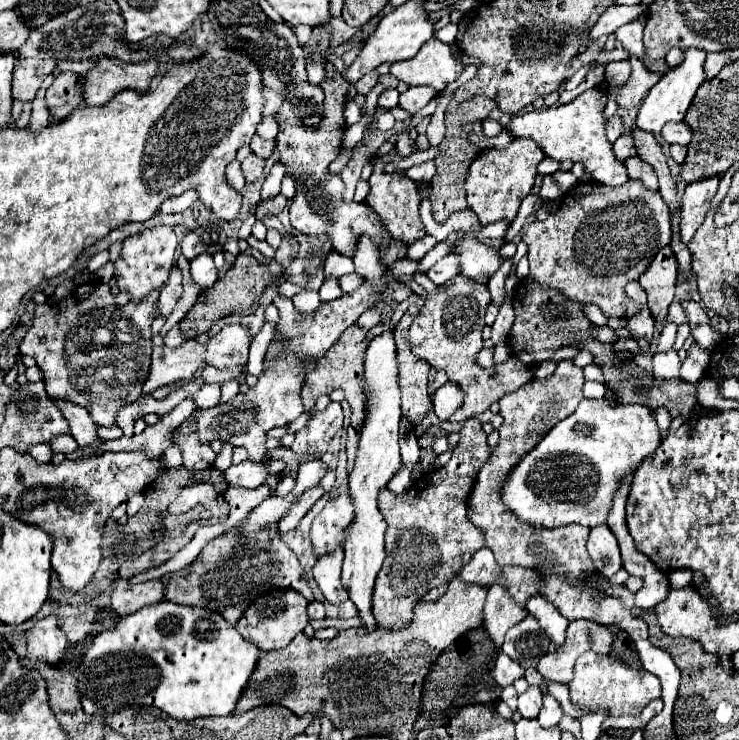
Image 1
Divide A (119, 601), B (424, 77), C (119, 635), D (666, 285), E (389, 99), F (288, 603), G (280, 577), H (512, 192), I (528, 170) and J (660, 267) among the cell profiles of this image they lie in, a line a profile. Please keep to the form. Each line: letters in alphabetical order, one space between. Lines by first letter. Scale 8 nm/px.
A
B
C
D J
E
F
G
H I

